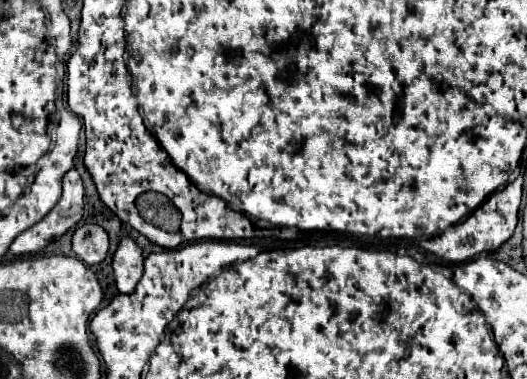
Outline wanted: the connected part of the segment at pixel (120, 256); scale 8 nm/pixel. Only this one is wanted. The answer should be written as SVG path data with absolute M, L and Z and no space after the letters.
M121 239L113 255L113 273L117 289L121 293L131 293L139 283L143 275L143 253L133 239Z

